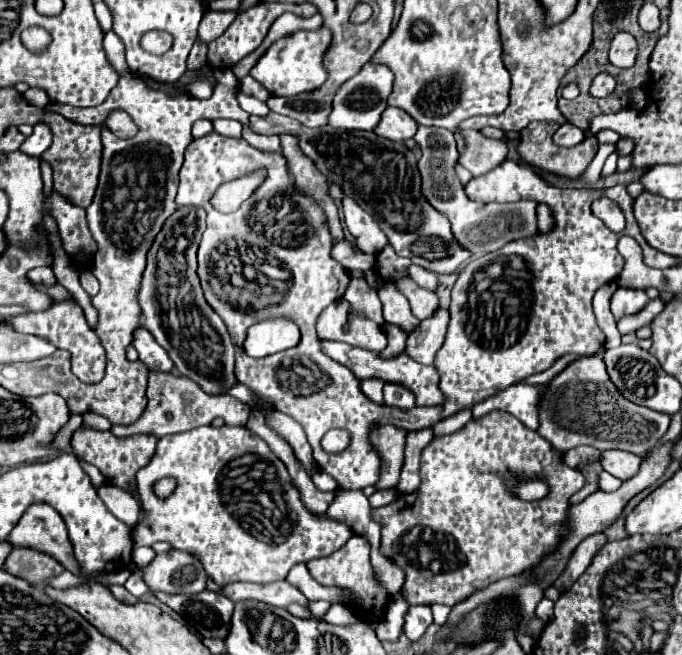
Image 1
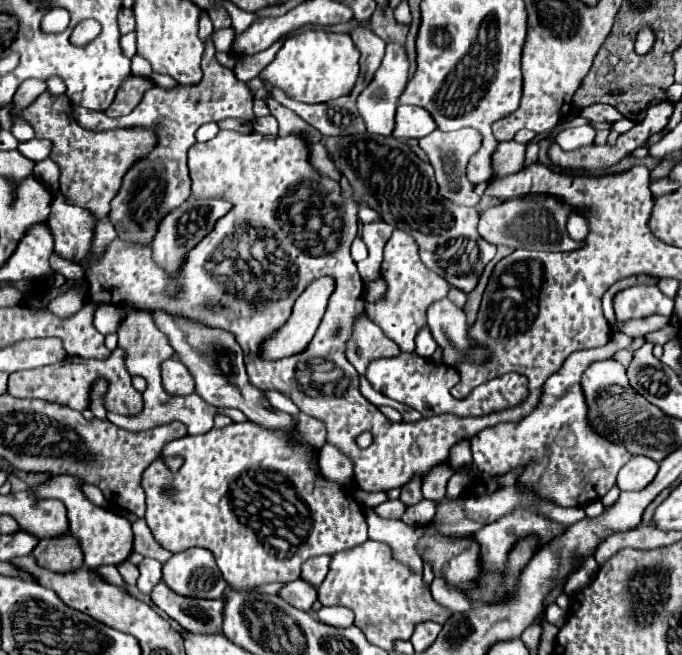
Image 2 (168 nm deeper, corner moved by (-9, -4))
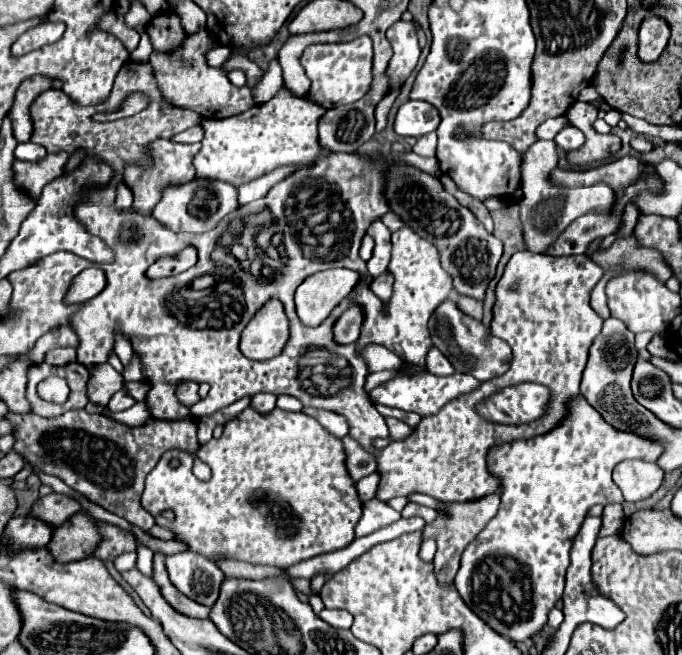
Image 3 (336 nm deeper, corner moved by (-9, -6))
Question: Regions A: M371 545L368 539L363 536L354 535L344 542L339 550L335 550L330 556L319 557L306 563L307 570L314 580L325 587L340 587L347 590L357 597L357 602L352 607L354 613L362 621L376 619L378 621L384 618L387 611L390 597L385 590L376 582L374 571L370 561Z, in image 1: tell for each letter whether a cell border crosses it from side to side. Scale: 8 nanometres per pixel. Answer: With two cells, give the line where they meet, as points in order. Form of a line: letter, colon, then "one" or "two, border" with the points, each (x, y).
A: one

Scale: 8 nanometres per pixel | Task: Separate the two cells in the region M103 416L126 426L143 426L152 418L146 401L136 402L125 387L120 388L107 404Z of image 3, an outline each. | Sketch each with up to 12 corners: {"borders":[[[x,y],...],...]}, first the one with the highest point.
{"borders":[[[125,387],[120,388],[106,410],[129,410],[136,400]],[[146,401],[129,410],[104,410],[103,416],[130,427],[143,426],[152,418]]]}

